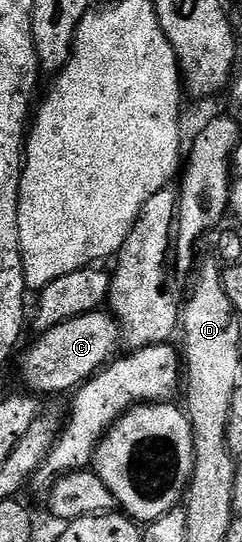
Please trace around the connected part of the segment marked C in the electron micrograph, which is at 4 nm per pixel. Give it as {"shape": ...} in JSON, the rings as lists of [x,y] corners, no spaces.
{"shape":[[[108,311],[83,313],[58,323],[58,327],[43,330],[39,336],[24,357],[24,381],[29,385],[27,388],[36,395],[71,394],[109,364],[117,356],[116,348],[122,345],[120,324]]]}

